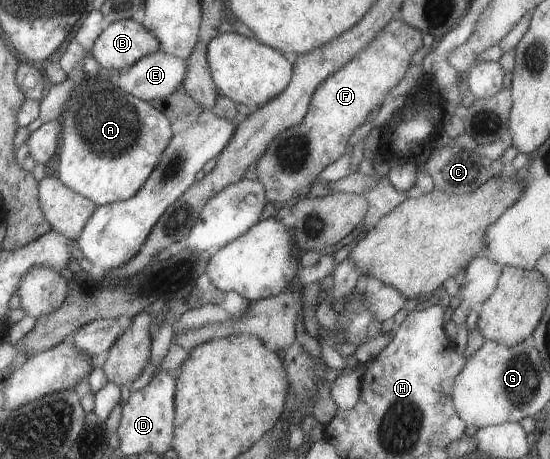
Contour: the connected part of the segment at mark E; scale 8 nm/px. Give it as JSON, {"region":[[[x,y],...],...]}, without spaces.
{"region":[[[158,50],[150,55],[145,55],[126,68],[126,72],[118,77],[111,79],[110,83],[122,89],[126,93],[137,97],[146,102],[162,101],[171,93],[176,91],[176,88],[183,83],[186,77],[186,61],[174,55],[166,55]]]}

